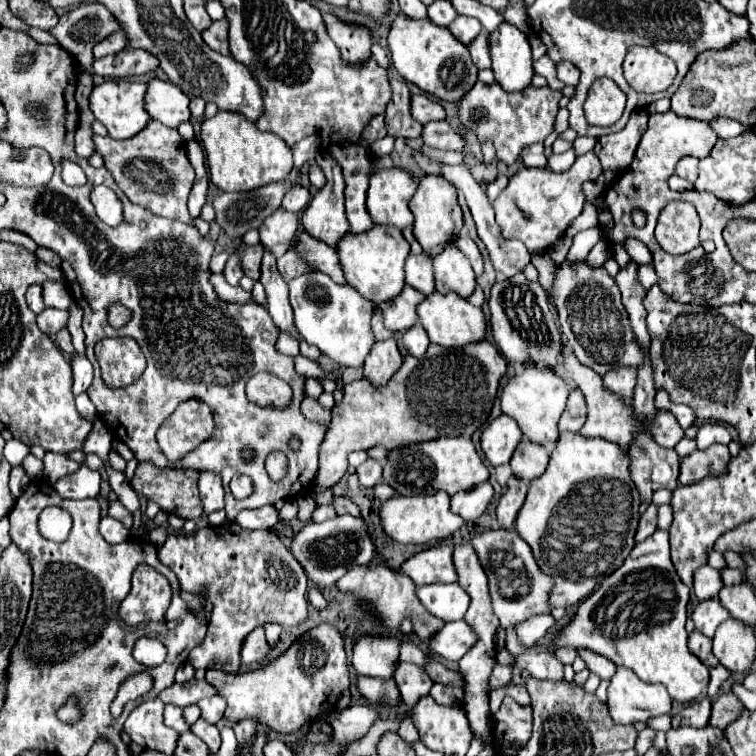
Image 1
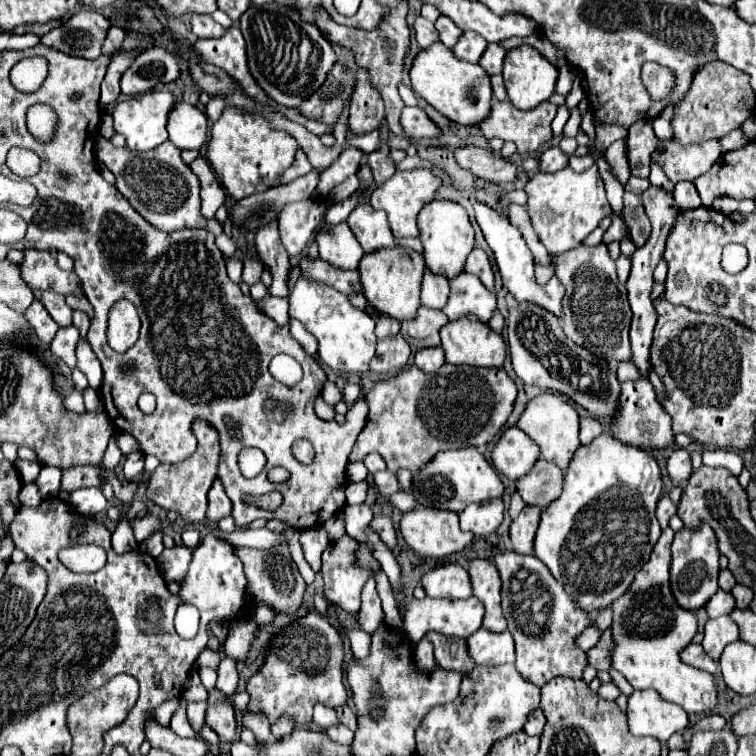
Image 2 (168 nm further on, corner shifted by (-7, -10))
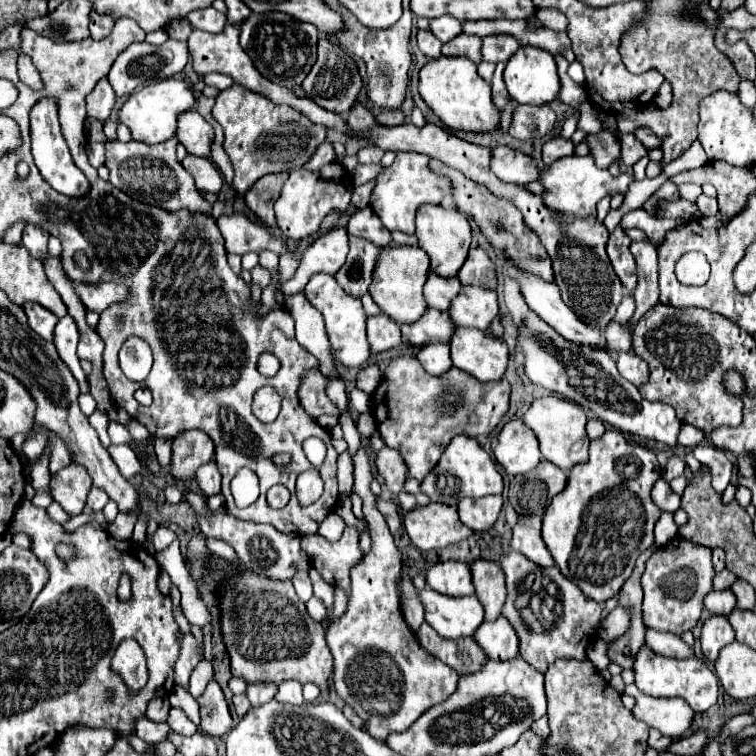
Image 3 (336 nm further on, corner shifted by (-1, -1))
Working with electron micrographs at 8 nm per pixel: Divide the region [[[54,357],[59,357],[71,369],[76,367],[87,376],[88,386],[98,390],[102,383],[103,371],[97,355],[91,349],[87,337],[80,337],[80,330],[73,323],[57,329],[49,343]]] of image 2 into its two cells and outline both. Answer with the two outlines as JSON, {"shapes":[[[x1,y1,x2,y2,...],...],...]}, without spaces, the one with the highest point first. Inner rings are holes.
{"shapes":[[[73,323,57,329,53,340,49,343,54,357,59,357,71,369,76,367,76,346,80,339,80,330]],[[80,337,76,346,76,368,87,376,88,386,98,390,102,383,103,371,97,355,87,341,87,337]]]}

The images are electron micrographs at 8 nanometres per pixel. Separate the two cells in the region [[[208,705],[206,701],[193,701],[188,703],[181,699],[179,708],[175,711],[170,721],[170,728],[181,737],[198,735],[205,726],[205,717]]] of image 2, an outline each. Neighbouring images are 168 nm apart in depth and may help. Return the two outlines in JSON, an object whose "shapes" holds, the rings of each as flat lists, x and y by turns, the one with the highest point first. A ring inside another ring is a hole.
{"shapes":[[[182,698,179,708,175,711,170,721,171,730,173,730,177,736,181,737,192,737,196,735,187,717,187,704,188,702]],[[193,701,186,705,186,713,188,720,193,727,196,735,199,734,200,730,202,730,203,726,205,726,205,717,208,705,206,701]]]}

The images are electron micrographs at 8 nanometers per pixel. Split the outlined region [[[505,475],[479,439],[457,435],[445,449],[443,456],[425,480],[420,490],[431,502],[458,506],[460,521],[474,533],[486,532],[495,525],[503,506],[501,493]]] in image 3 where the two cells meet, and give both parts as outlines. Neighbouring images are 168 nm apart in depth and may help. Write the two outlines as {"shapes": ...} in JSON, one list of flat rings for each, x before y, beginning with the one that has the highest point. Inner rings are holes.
{"shapes":[[[457,435,445,449,443,456,425,480,420,490,430,497,431,502,449,506,458,506,459,500,465,497,478,499,486,495,499,495,503,492,505,475,479,439]],[[486,495,473,499,465,497,459,500,460,521,474,533,486,532,495,525,503,506,502,495]]]}

